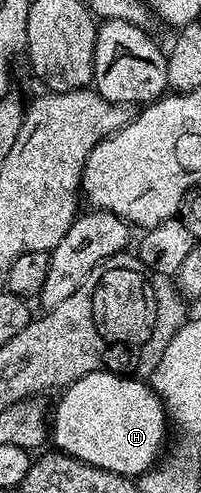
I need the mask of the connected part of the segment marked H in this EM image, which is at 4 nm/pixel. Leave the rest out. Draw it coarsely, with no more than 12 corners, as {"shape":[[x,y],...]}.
{"shape":[[89,369],[60,392],[51,443],[130,477],[157,462],[165,405]]}

